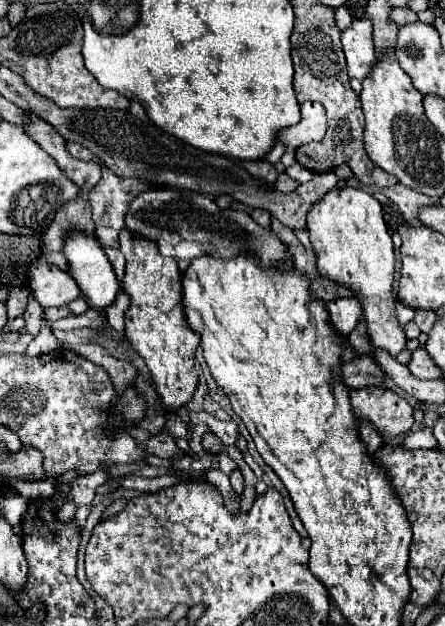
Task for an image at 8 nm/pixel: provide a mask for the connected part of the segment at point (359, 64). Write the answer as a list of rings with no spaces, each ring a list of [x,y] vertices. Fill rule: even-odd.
[[[369,18],[353,20],[353,24],[341,32],[341,44],[347,58],[349,78],[363,80],[375,62],[371,20]]]

